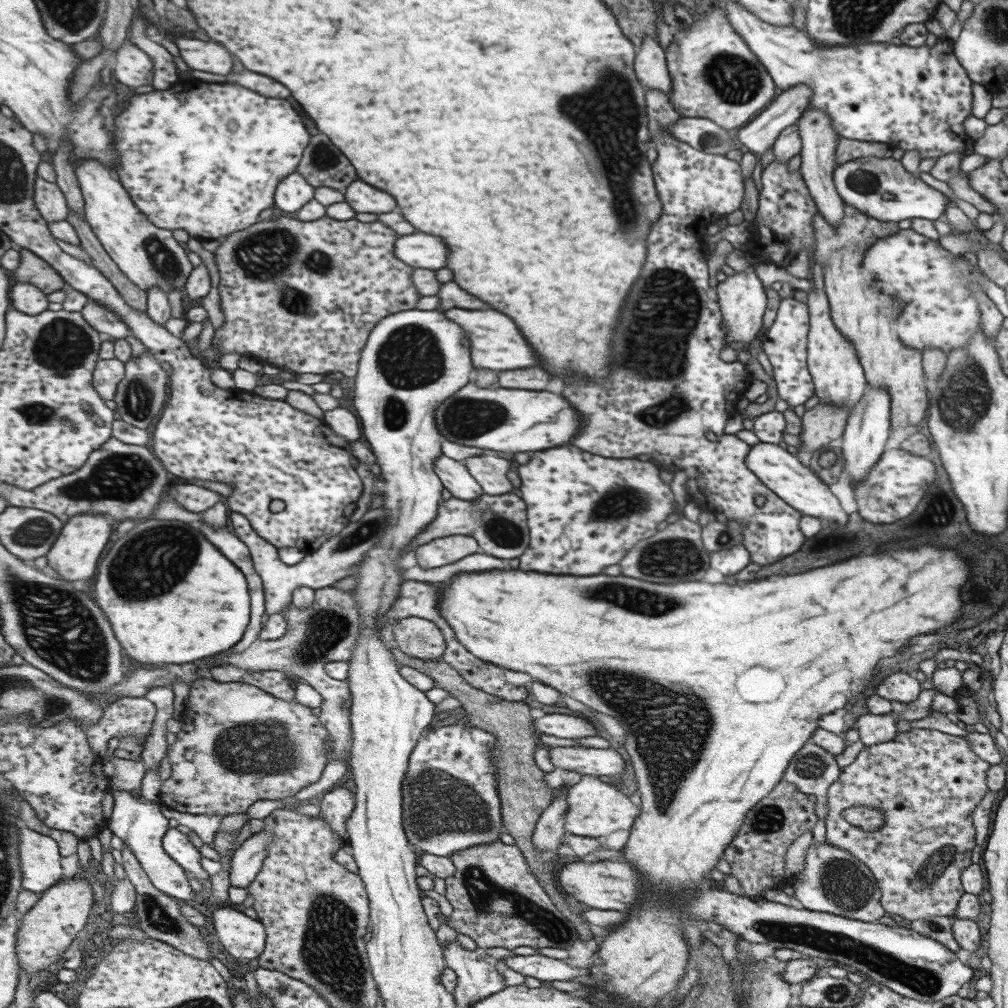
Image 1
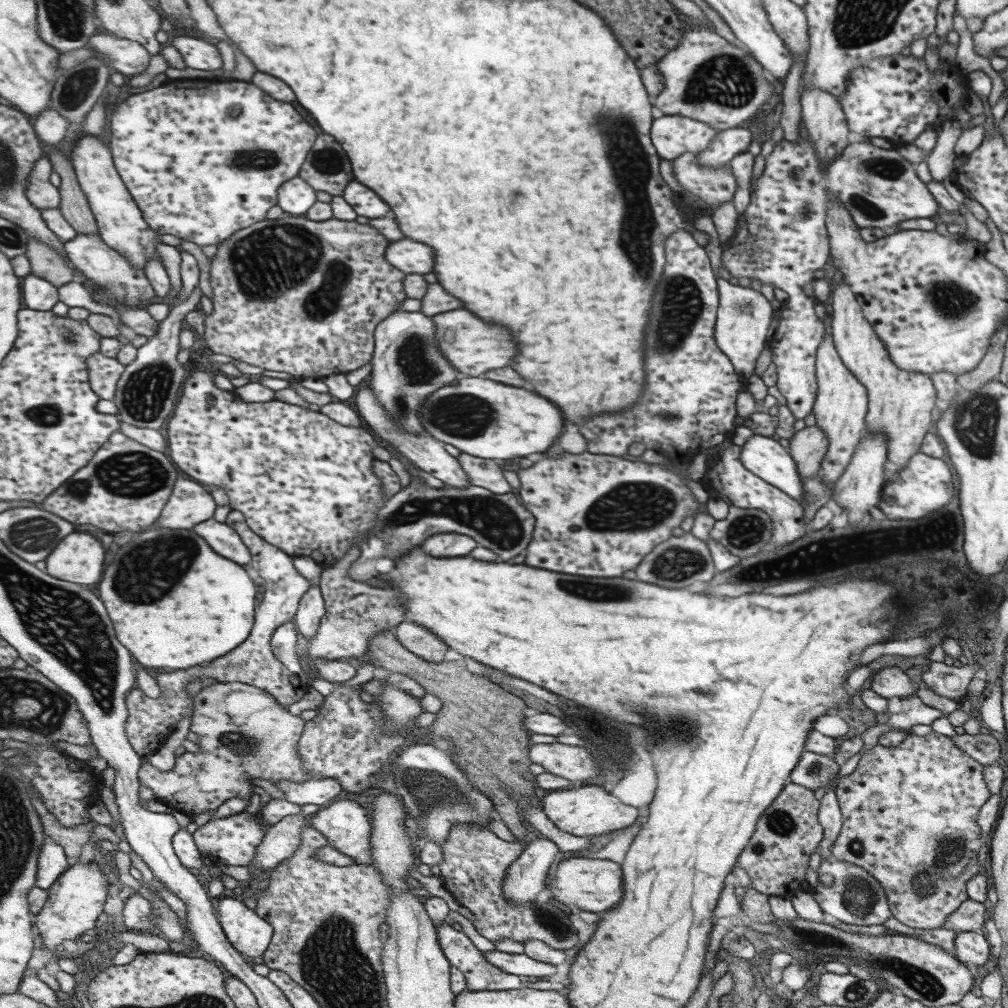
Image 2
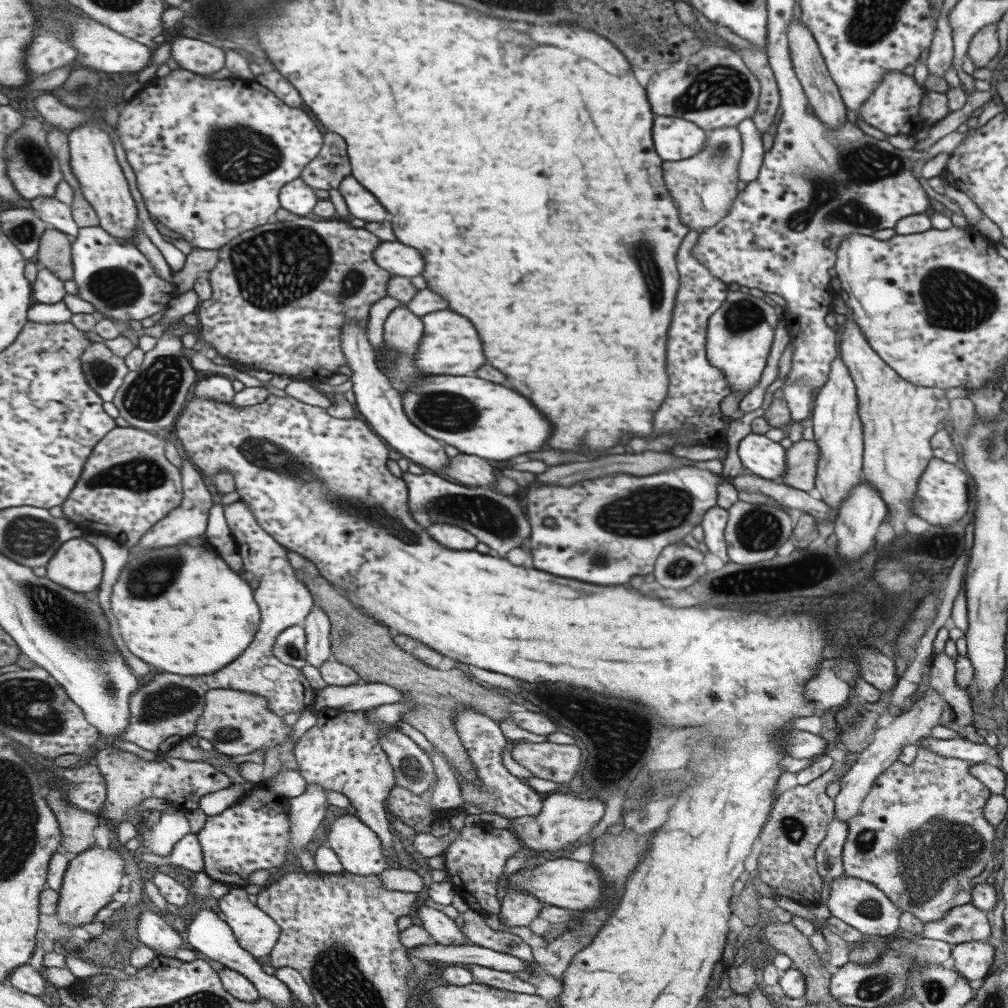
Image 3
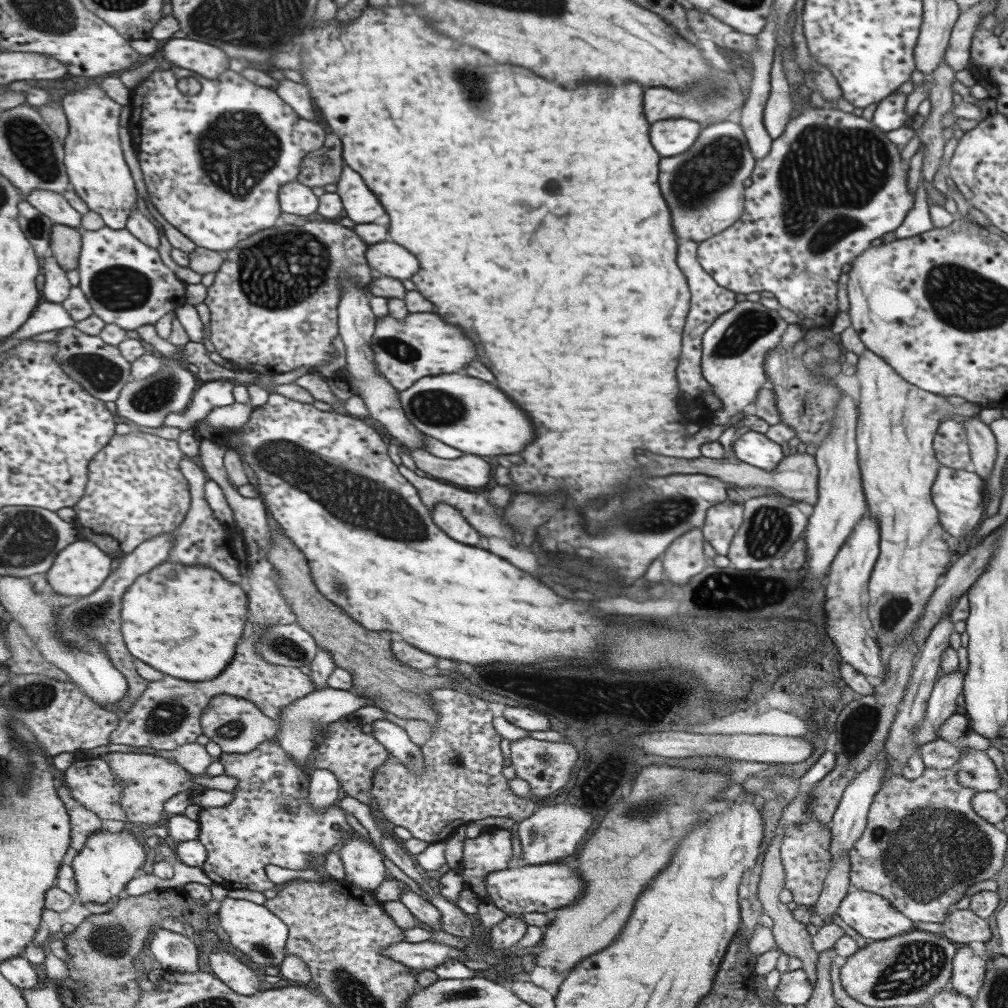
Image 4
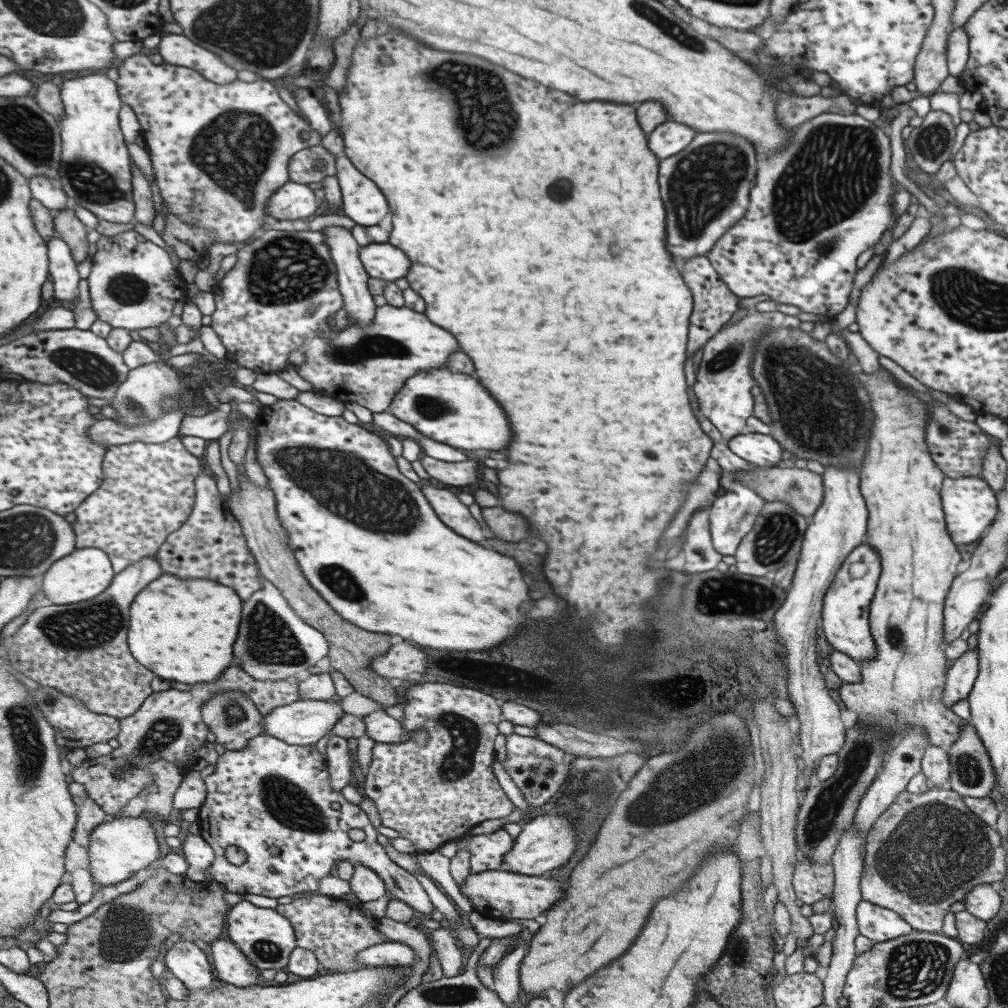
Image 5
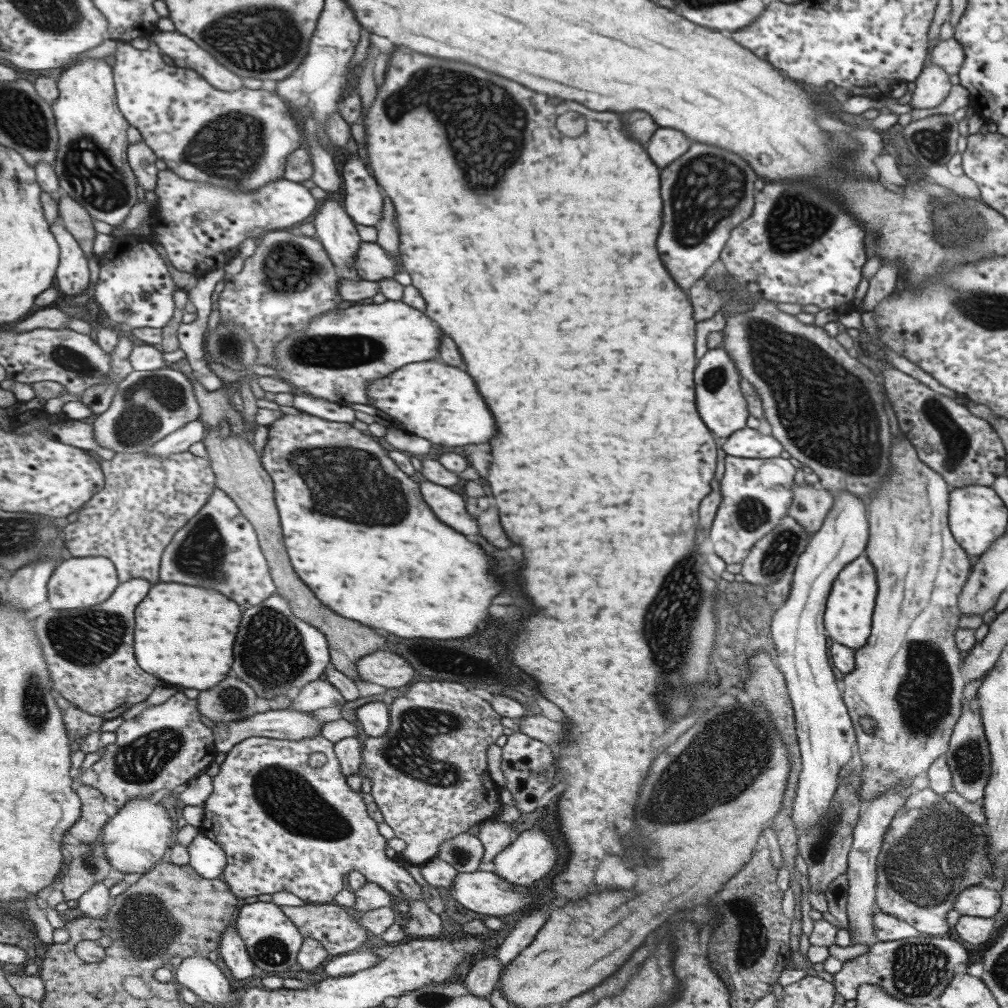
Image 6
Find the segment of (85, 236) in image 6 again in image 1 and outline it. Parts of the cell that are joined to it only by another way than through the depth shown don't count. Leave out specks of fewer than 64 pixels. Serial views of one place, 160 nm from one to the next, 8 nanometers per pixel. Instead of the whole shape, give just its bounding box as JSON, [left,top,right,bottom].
[14,247,67,295]

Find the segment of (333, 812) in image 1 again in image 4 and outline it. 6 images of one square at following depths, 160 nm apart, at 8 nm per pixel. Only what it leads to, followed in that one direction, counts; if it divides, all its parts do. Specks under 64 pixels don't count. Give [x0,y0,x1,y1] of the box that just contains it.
[339,835,388,892]

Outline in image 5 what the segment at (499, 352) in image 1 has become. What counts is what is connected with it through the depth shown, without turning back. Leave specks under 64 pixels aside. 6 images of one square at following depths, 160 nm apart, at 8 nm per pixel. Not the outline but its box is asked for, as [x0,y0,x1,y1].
[298,303,457,413]

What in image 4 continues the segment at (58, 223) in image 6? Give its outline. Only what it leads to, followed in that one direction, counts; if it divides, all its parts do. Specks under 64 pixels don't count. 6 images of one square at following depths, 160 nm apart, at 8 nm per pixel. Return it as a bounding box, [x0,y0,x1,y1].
[44,255,73,303]

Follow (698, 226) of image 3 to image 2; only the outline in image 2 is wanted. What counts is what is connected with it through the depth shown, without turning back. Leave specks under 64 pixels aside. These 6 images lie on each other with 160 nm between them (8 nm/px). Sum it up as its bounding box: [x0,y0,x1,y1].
[697,127,752,167]

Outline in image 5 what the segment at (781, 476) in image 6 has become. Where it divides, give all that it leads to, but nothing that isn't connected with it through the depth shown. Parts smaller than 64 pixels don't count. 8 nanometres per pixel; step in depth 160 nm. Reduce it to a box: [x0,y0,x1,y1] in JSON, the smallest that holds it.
[708,442,767,556]

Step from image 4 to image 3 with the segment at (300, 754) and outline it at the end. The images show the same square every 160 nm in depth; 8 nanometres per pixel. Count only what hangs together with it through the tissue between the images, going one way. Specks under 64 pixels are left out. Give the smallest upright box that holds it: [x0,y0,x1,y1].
[311,682,406,714]

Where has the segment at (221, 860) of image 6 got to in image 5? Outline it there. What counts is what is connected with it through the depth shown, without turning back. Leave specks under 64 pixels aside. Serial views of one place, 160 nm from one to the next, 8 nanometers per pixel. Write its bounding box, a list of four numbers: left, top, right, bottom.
[182,834,216,882]

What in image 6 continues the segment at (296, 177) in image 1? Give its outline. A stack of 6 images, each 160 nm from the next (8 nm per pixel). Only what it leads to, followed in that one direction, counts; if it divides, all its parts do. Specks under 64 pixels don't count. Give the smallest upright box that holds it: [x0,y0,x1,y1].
[153,169,319,277]

